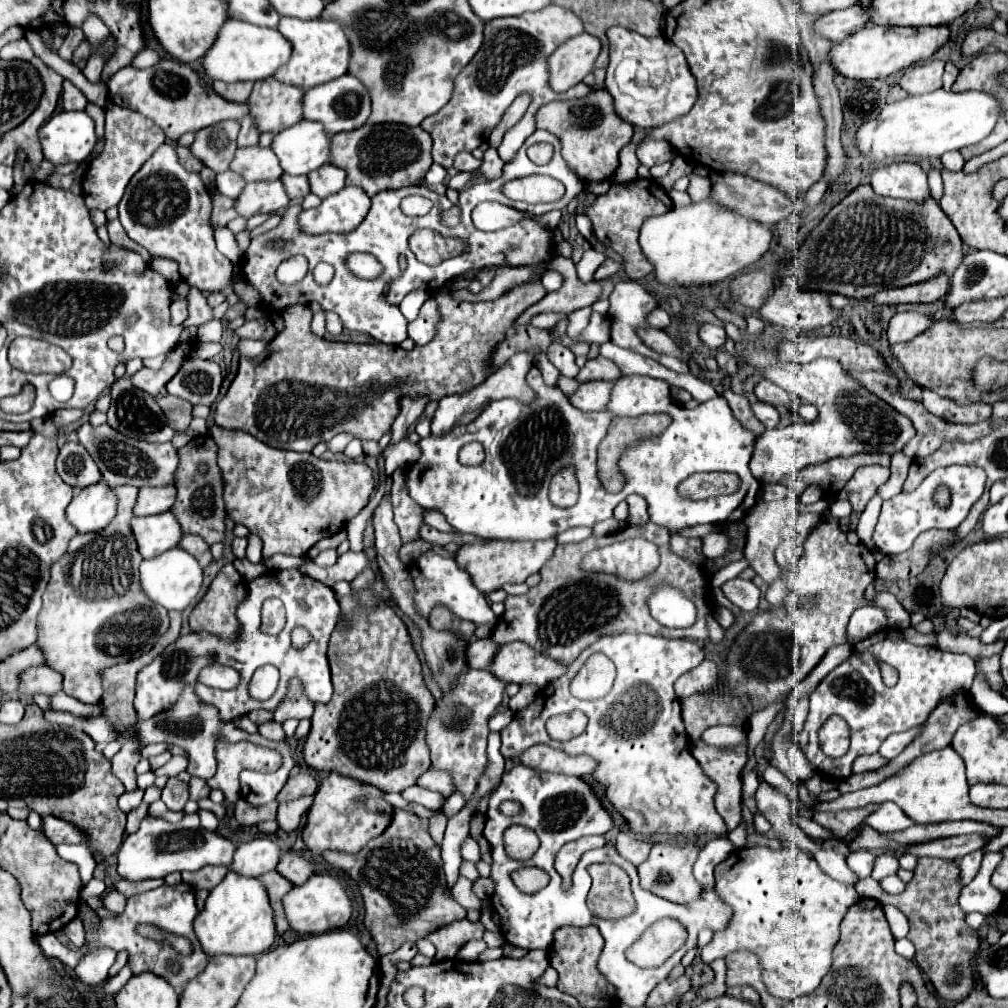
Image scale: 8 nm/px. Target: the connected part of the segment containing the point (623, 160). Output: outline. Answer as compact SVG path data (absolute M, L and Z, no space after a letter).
M629 142L621 154L619 154L619 166L615 171L614 180L617 183L631 182L637 178L637 166L640 166L637 160L637 146L641 142Z

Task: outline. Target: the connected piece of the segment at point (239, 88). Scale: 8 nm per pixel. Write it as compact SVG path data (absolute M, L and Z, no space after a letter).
M213 82L213 90L233 102L247 102L253 90L253 82Z

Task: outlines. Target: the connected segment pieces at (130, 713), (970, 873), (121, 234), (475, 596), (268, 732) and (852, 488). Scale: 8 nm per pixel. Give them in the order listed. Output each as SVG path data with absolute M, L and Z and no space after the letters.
M171 616L171 628L169 628L169 632L165 634L165 636L161 636L161 640L147 652L147 654L143 654L143 656L139 656L139 658L135 658L135 660L129 660L129 662L123 662L123 664L117 664L117 666L111 666L111 668L107 668L105 672L103 672L103 688L105 688L105 694L103 694L103 704L105 704L105 712L103 712L103 716L107 716L107 718L111 718L119 728L121 726L125 726L125 728L129 728L129 724L133 724L133 720L137 718L137 714L135 714L135 710L133 710L133 698L135 698L135 684L137 684L137 674L139 674L139 670L141 668L145 668L147 664L151 664L175 638L177 638L177 630L175 630L175 620L181 620L181 618L175 618L175 616Z
M983 848L975 850L975 852L969 852L967 856L963 856L959 868L961 868L961 880L963 884L969 884L969 880L977 874L977 868L979 868L979 860L983 858Z
M111 220L111 222L107 224L107 228L109 228L109 238L111 238L113 244L117 244L117 246L125 246L125 248L131 248L131 250L139 252L145 260L151 260L151 254L149 254L143 246L139 246L137 242L133 242L133 240L125 234L125 230L123 230L123 226L121 226L119 220Z
M428 551L421 554L413 566L409 566L409 572L415 580L415 604L417 610L427 618L431 608L435 604L445 604L453 614L457 614L463 620L471 620L477 626L479 624L487 624L487 622L495 622L495 614L491 610L491 606L487 604L487 598L483 592L479 592L479 588L473 588L473 582L469 580L469 576L465 570L458 569L455 561L450 558L439 558L439 554Z
M269 720L269 722L259 724L259 732L261 732L265 738L269 738L269 740L271 740L271 738L273 738L273 740L281 740L281 738L285 738L281 724L277 724L275 720Z
M879 464L861 466L855 470L853 478L843 486L843 490L837 494L837 498L849 500L853 506L853 512L863 512L867 502L875 496L875 490L887 482L889 468Z

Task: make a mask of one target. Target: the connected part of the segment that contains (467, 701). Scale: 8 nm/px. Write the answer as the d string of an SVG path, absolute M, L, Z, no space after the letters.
M469 670L461 676L461 684L443 696L443 700L435 706L433 716L429 718L429 750L435 768L451 770L455 778L457 790L465 794L465 800L477 788L477 776L481 776L481 768L485 768L485 748L487 748L487 720L493 716L493 710L501 704L505 696L505 684L493 676L489 670Z

